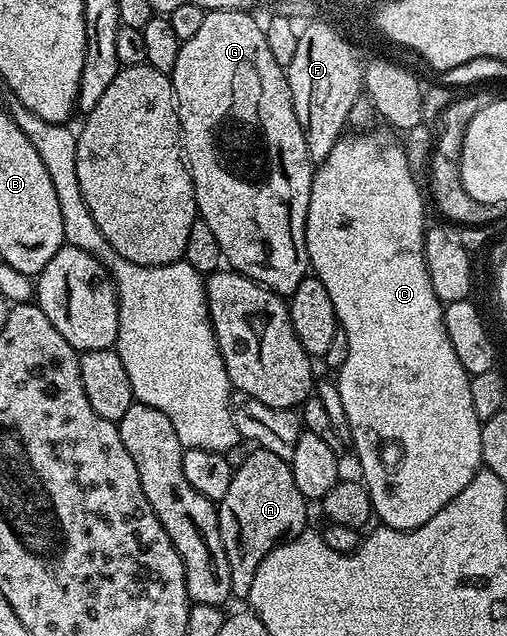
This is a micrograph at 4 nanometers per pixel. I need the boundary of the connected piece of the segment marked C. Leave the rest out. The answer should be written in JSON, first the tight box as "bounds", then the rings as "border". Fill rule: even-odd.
{"bounds":[307,131,483,529],"border":[[[359,131],[350,137],[344,135],[340,137],[337,144],[333,147],[333,151],[329,151],[329,155],[324,161],[318,162],[317,168],[314,170],[311,179],[311,194],[309,195],[309,211],[307,212],[307,260],[309,269],[314,276],[318,277],[321,283],[325,283],[325,291],[329,291],[329,299],[333,299],[333,307],[335,308],[335,317],[339,321],[339,328],[345,331],[345,335],[349,339],[349,355],[345,359],[345,363],[337,371],[337,384],[341,391],[341,404],[345,407],[345,419],[352,429],[352,439],[354,441],[353,453],[359,456],[359,469],[361,480],[367,486],[369,491],[369,499],[371,500],[371,508],[378,520],[389,526],[391,529],[416,529],[425,523],[429,523],[429,519],[433,519],[433,515],[437,515],[437,511],[441,511],[441,507],[445,507],[445,503],[449,503],[456,495],[473,479],[473,475],[479,472],[483,456],[481,455],[481,422],[477,411],[473,411],[473,395],[469,395],[469,387],[471,386],[471,377],[465,371],[465,367],[461,367],[461,359],[457,359],[457,351],[453,351],[453,343],[449,343],[449,335],[445,331],[445,323],[443,322],[443,311],[445,308],[444,302],[437,299],[437,295],[433,291],[433,283],[429,283],[429,271],[425,263],[425,255],[423,254],[423,235],[425,232],[425,224],[423,225],[423,197],[425,201],[425,193],[421,190],[420,182],[415,180],[411,174],[409,163],[405,159],[405,151],[402,144],[398,140],[390,141],[383,133],[375,133],[376,131]]]}

